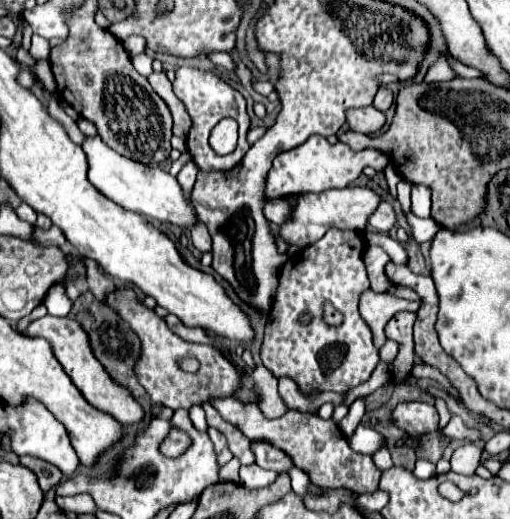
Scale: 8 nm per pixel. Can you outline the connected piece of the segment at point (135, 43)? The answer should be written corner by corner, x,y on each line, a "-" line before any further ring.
132,35
123,42
123,45
129,55
134,57
145,52
146,40
141,36

